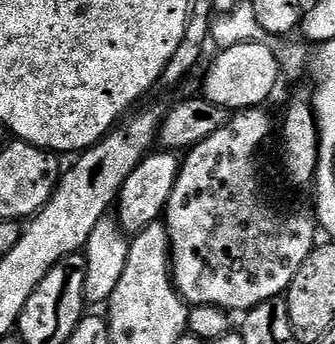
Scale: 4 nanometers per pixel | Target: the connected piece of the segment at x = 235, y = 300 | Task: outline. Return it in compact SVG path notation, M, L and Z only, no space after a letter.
M256 108L232 113L225 125L217 128L217 132L213 132L213 136L209 136L207 140L201 140L201 144L192 146L182 155L177 182L167 201L165 225L171 241L171 269L175 288L179 291L179 295L183 297L183 301L191 306L217 306L228 312L236 312L235 310L246 312L265 300L273 300L286 295L289 284L293 284L293 276L297 276L297 268L301 268L301 264L305 264L305 260L309 260L309 256L315 251L317 223L314 213L307 211L306 214L305 211L299 210L296 214L290 214L287 210L278 210L277 207L270 206L263 199L263 190L259 187L259 166L255 161L259 158L259 149L262 148L263 141L271 134L271 118L265 111L266 109Z

